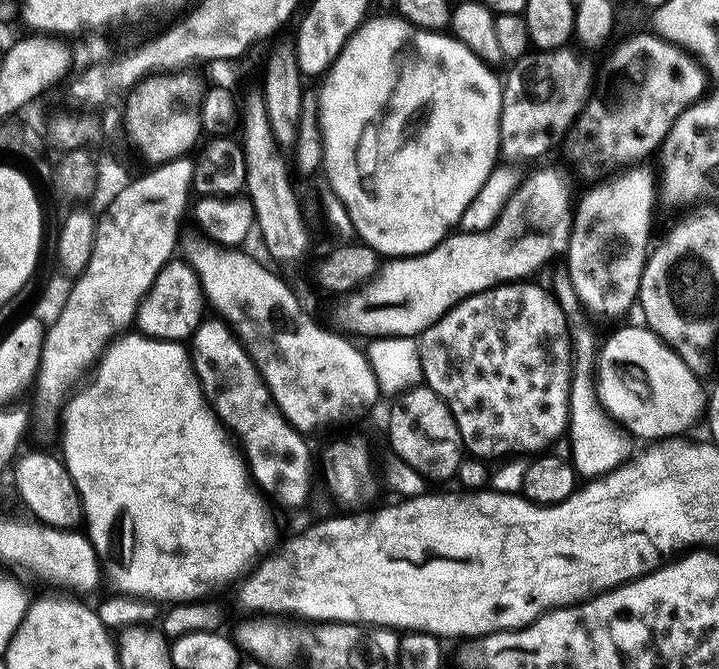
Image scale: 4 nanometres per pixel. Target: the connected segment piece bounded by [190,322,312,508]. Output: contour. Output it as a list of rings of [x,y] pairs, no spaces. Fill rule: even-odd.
[[[215,323],[208,329],[204,326],[197,328],[196,335],[190,340],[190,355],[204,395],[238,440],[240,435],[239,443],[255,483],[266,492],[273,492],[282,503],[296,508],[310,496],[308,475],[312,472],[312,456],[304,441],[307,439],[280,413],[280,407],[264,385],[252,359],[246,354],[220,356],[224,347],[233,343],[234,336],[223,323]]]

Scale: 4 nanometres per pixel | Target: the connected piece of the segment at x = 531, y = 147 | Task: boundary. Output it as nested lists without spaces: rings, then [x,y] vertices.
[[[571,47],[555,48],[549,52],[530,50],[511,65],[512,69],[502,80],[502,110],[500,111],[500,151],[509,161],[532,160],[544,156],[570,129],[584,111],[590,88],[588,80],[580,73],[580,62],[572,54]]]

